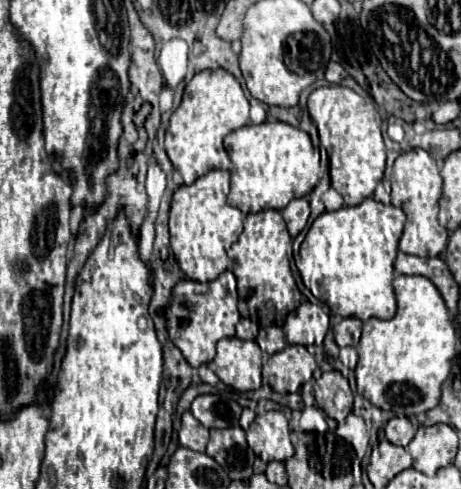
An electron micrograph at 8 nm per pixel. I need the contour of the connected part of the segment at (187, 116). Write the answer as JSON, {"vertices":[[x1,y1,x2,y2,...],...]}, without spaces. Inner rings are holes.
{"vertices":[[204,69,186,83,182,103,170,117,166,131,164,149,174,169,182,175,184,183,190,185,198,177,206,175,212,169,230,169,230,157,224,149,224,137,250,123,250,105,242,91,240,81,224,69]]}

